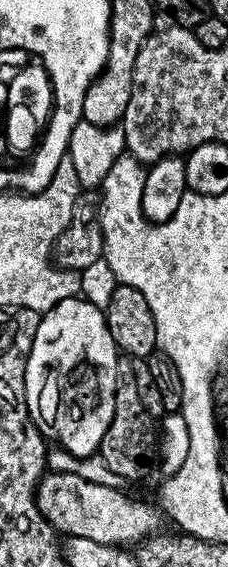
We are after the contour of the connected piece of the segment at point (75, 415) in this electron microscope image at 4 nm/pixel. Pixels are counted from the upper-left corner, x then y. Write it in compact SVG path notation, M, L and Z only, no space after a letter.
M76 296L61 300L61 304L40 317L23 379L27 411L31 413L31 419L35 421L35 427L40 430L44 439L79 459L94 455L102 447L105 432L109 432L109 424L113 420L120 361L121 351L107 327L106 313L87 302L86 298Z

